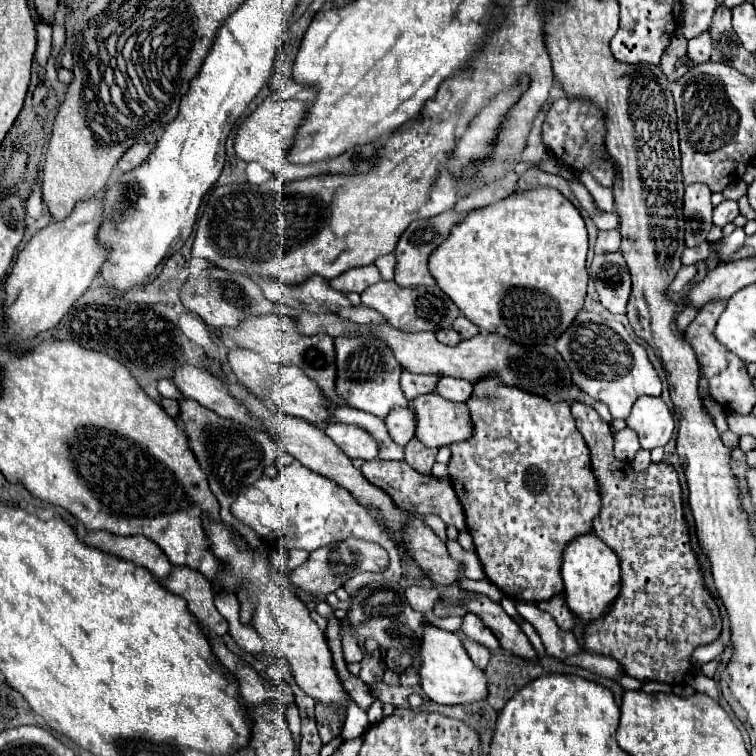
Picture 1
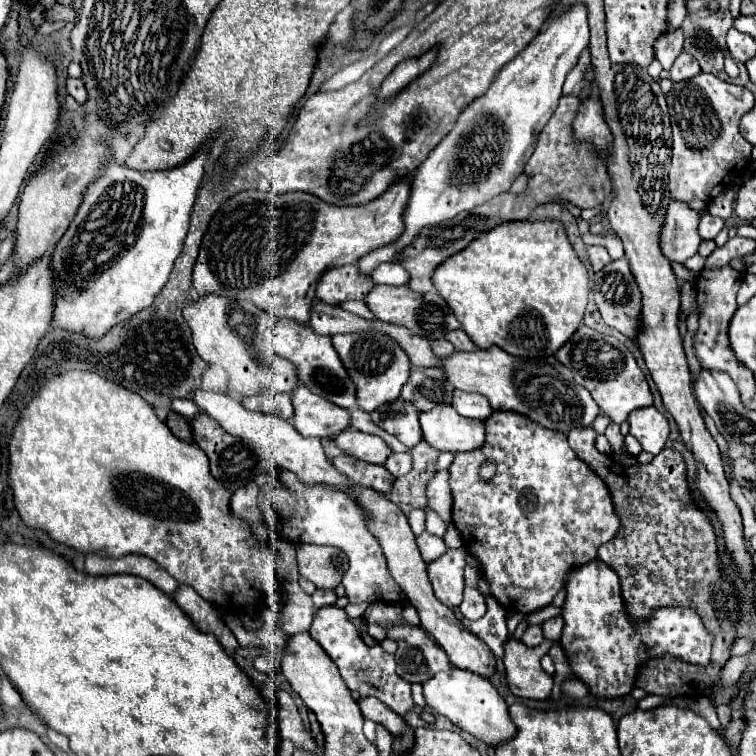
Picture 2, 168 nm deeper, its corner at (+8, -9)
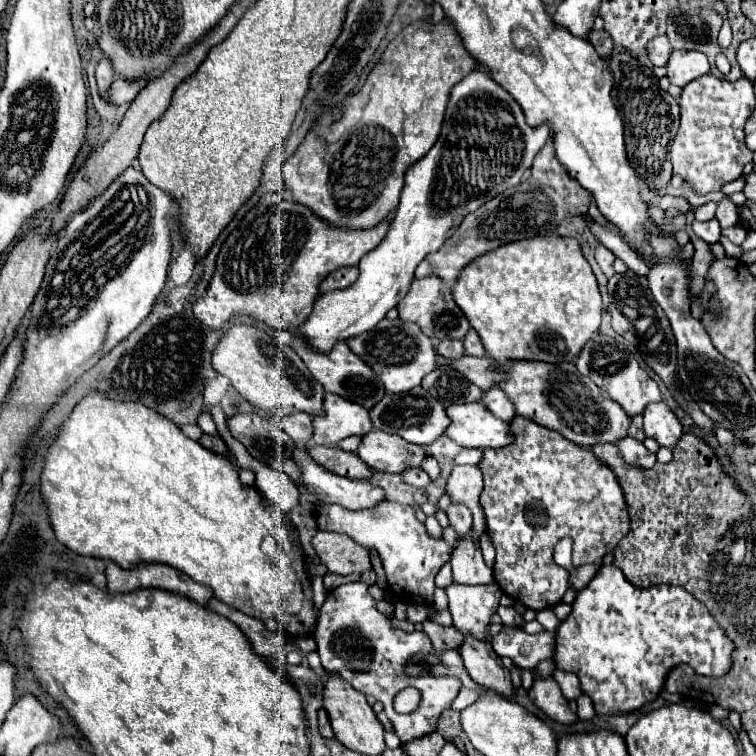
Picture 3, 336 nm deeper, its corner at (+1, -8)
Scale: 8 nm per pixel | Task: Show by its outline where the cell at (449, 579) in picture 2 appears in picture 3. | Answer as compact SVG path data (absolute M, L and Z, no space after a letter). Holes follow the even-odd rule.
M493 582L491 588L481 586L463 586L449 584L445 588L449 596L449 612L453 616L453 626L481 640L489 640L485 628L489 624L489 616L497 610L499 598L503 596L501 588Z

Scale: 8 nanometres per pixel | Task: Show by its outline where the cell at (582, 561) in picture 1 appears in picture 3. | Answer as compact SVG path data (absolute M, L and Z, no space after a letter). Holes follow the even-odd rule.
M601 566L593 580L577 592L573 610L557 630L553 662L559 670L579 676L581 690L593 700L597 714L631 712L653 700L663 688L667 672L677 664L689 664L697 674L723 676L731 668L733 642L719 628L709 610L679 586L651 586L647 590L633 586L619 568Z

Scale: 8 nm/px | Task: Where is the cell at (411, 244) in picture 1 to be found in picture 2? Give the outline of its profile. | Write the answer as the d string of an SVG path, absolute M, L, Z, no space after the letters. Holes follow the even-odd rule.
M566 95L560 99L558 109L550 117L546 129L540 133L534 155L526 163L528 187L522 193L510 193L510 191L500 193L492 201L488 201L488 203L484 203L484 205L480 205L468 213L460 213L460 217L454 217L454 219L444 221L440 225L428 227L428 229L424 229L424 233L420 233L420 237L414 241L414 245L404 249L404 259L400 265L406 267L410 277L412 277L408 283L410 289L416 289L420 293L432 291L434 289L432 273L440 263L444 263L454 253L466 249L482 233L492 231L494 227L498 227L502 223L528 221L532 211L538 205L558 203L558 201L572 203L580 209L590 209L590 207L602 205L602 201L612 191L612 183L610 183L604 161L596 157L596 153L592 151L592 145L582 145L582 143L572 141L572 129L570 127L572 127L578 103L580 103L580 99L572 97L572 95Z

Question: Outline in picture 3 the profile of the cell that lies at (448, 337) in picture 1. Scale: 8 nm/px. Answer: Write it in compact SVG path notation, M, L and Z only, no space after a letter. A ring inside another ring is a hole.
M443 340L443 342L437 346L437 352L439 352L441 356L453 358L453 360L455 360L455 358L461 358L461 356L465 354L461 340Z

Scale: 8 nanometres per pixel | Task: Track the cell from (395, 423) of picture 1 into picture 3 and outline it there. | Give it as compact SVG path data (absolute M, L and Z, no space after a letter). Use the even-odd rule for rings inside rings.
M421 386L401 394L387 394L379 404L375 404L375 408L369 410L369 416L371 416L373 428L383 430L387 434L397 434L407 442L413 442L419 446L427 446L433 440L437 440L451 422L445 414L445 408L439 404L439 400L435 400Z

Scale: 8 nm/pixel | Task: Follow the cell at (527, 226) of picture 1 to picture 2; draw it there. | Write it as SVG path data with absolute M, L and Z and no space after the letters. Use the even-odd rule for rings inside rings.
M520 221L520 225L516 225L516 223L500 225L500 229L492 229L492 233L484 233L480 239L476 239L472 245L468 245L468 249L452 255L448 261L444 261L444 265L440 265L440 269L436 269L434 287L446 299L446 303L452 309L452 313L462 323L462 329L476 343L478 349L488 349L492 345L498 345L500 349L504 349L506 353L510 353L514 357L546 357L546 355L554 355L572 337L572 333L582 325L586 303L588 303L588 291L590 291L588 269L584 267L584 263L580 261L580 257L572 249L562 223L558 223L558 221L536 221L536 223Z

